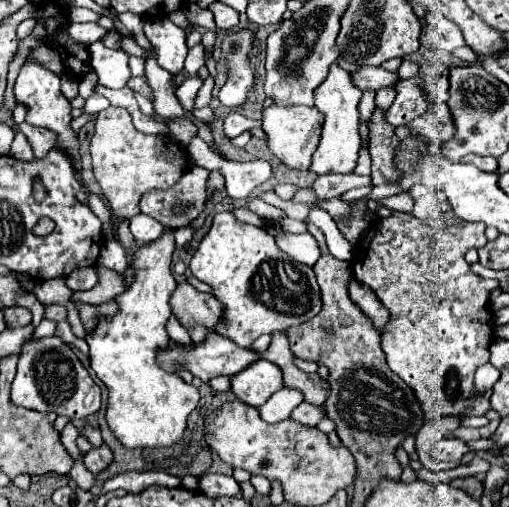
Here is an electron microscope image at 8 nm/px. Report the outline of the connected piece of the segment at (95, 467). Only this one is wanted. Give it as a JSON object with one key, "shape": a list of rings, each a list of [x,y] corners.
{"shape":[[[99,446],[99,448],[91,448],[87,454],[83,454],[83,464],[87,466],[89,472],[99,474],[101,470],[105,470],[109,464],[113,462],[113,454],[109,450],[109,446]]]}

